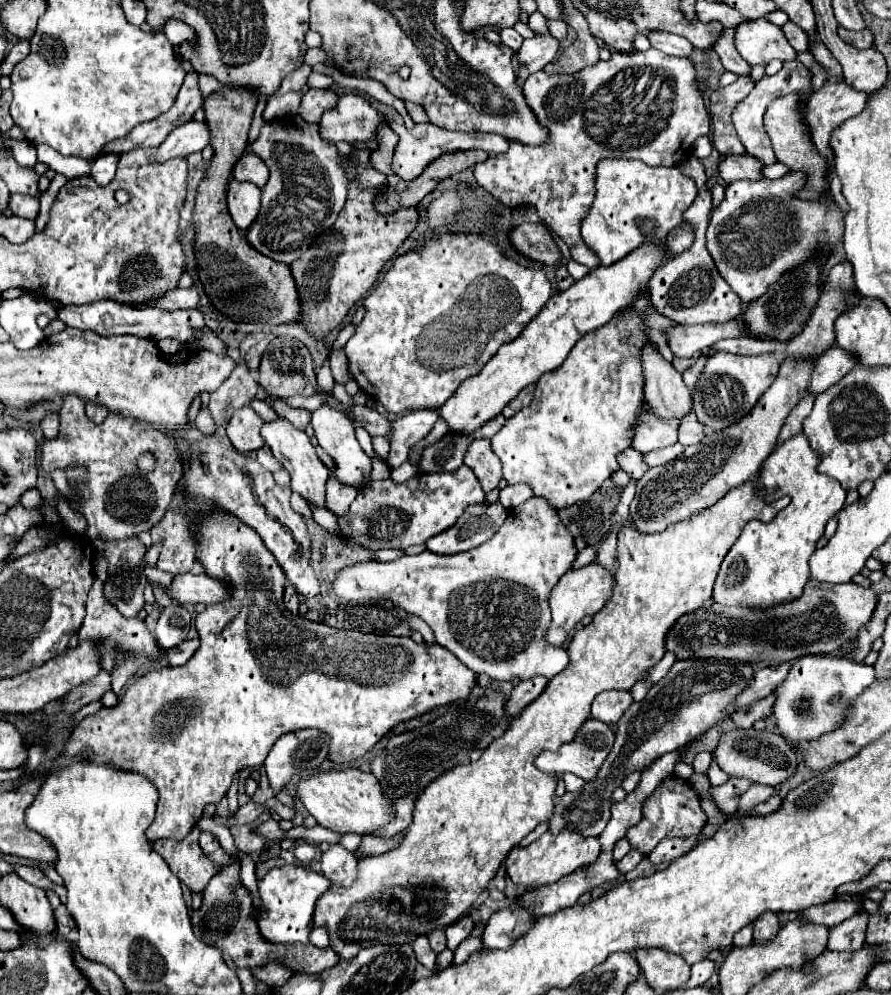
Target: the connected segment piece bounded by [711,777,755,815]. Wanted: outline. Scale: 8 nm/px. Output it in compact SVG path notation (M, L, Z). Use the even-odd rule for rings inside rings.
M731 777L725 785L721 785L721 787L711 787L711 791L713 791L713 801L719 805L721 811L733 815L735 809L737 809L739 797L741 797L749 787L753 787L753 785L755 785L755 783L749 781L749 779Z

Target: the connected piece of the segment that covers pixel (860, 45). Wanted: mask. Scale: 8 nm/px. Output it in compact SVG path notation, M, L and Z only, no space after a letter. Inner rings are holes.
M867 27L867 29L861 29L861 31L839 31L839 37L847 43L853 43L857 49L867 49L873 45L873 31Z

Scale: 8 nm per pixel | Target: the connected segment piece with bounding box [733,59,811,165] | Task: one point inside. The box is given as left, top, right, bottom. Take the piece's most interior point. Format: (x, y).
(748, 118)

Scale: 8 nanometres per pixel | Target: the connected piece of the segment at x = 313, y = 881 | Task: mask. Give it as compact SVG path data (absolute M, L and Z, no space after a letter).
M287 863L281 867L273 867L267 875L257 881L261 911L259 913L259 933L269 943L309 943L311 933L311 913L315 909L315 901L331 887L327 877L321 873L307 869L297 863Z

